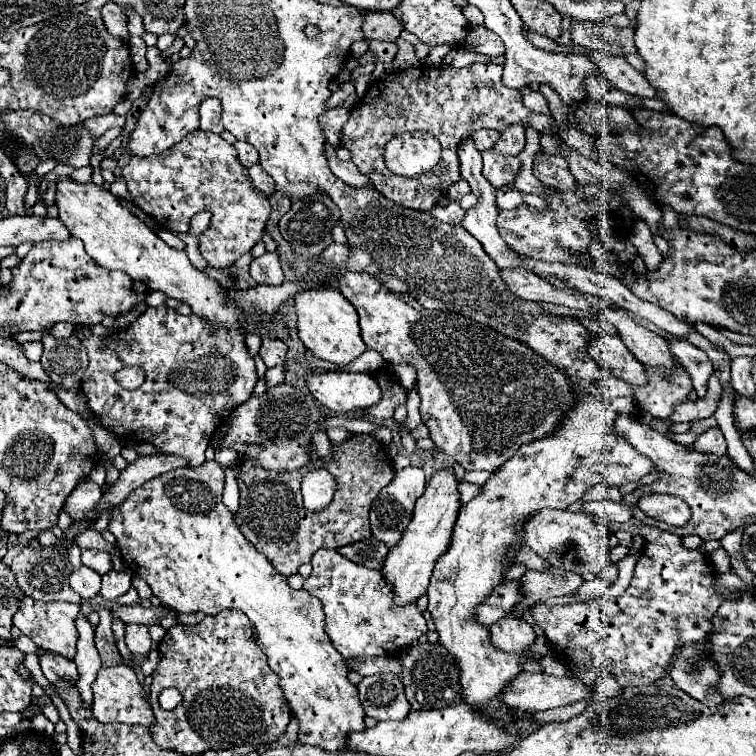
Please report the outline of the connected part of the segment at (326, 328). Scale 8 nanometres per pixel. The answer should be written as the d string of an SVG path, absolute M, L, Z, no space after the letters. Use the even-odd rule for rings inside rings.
M322 287L322 289L310 289L298 293L296 315L298 315L300 339L310 351L314 351L316 357L334 365L346 365L366 351L366 345L360 337L356 309L338 289Z

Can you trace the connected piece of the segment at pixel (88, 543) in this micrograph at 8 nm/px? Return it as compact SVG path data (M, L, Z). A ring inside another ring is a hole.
M94 525L88 527L86 531L82 531L78 537L76 537L76 545L82 547L82 549L98 549L98 551L108 551L114 549L116 545L110 545L102 539L102 535L98 531L94 531Z

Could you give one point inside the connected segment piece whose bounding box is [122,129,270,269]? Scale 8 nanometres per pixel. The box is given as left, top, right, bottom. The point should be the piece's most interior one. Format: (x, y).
(202, 173)

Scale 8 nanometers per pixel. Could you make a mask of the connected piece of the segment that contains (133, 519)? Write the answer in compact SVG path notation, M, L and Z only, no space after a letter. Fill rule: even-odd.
M216 461L168 471L162 477L146 481L130 493L122 505L114 507L108 531L116 537L122 561L150 585L162 605L172 607L178 613L202 611L206 615L216 615L224 609L240 609L252 621L254 639L266 653L270 669L280 679L280 689L284 691L288 707L298 719L298 741L330 753L348 751L348 735L366 729L364 709L358 701L356 685L348 681L348 667L342 655L334 649L324 631L324 611L320 601L302 589L296 591L288 587L286 577L246 541L234 523L234 515L222 503L222 489L224 471Z

